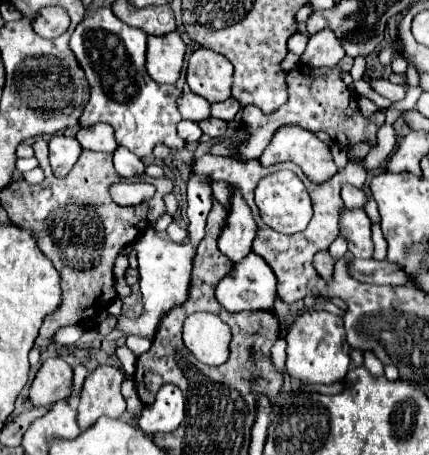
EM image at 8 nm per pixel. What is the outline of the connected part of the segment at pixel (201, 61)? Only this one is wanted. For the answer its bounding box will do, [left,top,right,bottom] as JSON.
[187,48,233,104]

